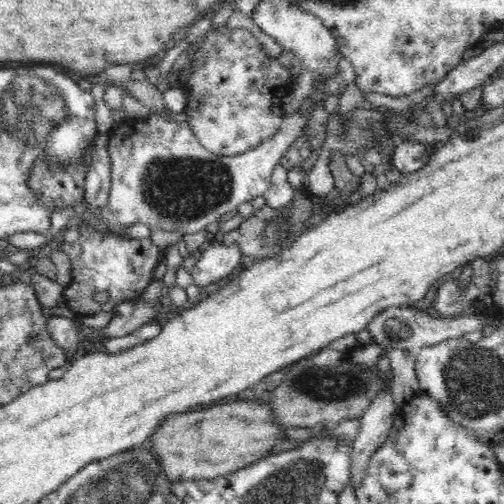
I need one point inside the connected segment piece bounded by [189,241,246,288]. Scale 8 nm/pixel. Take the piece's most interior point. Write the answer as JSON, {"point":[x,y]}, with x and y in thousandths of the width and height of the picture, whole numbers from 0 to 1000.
{"point":[431,518]}

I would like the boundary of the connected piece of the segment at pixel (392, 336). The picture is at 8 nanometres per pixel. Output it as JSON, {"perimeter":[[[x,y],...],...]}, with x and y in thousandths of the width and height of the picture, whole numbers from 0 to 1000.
{"perimeter":[[[813,607],[794,611],[770,611],[742,627],[734,635],[730,657],[742,679],[750,685],[776,687],[806,696],[827,696],[843,687],[869,683],[871,679],[923,667],[931,659],[964,655],[964,637],[956,623],[925,625],[907,633],[885,635],[861,631],[843,617],[821,613]]]}

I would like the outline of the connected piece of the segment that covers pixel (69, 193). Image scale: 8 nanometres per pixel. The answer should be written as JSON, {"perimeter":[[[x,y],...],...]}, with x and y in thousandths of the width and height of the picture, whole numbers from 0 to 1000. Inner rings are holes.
{"perimeter":[[[629,173],[627,177],[619,177],[615,187],[611,187],[611,194],[603,198],[603,206],[595,210],[595,218],[591,222],[563,232],[562,242],[558,246],[556,258],[548,262],[546,270],[540,270],[534,278],[528,278],[522,286],[516,286],[510,294],[498,296],[494,302],[484,302],[480,308],[470,310],[431,310],[421,302],[415,302],[405,294],[393,274],[387,272],[385,260],[381,252],[373,248],[371,242],[349,242],[327,238],[323,232],[308,228],[298,222],[298,226],[280,238],[258,236],[248,248],[238,250],[238,254],[222,254],[216,260],[216,280],[212,286],[212,294],[216,300],[216,313],[222,325],[222,337],[218,337],[218,379],[214,381],[214,401],[208,409],[194,411],[187,415],[171,403],[171,395],[167,395],[167,379],[169,379],[169,347],[175,339],[173,325],[143,325],[135,323],[131,329],[109,327],[101,323],[101,317],[71,317],[71,325],[67,325],[67,333],[60,337],[58,351],[54,353],[54,363],[58,365],[58,373],[65,381],[67,389],[81,389],[81,401],[89,405],[89,409],[97,409],[101,417],[123,417],[127,409],[145,409],[145,427],[155,429],[155,433],[163,433],[165,442],[183,450],[200,450],[200,454],[208,454],[212,458],[230,456],[238,452],[238,456],[250,458],[254,448],[266,448],[266,444],[290,444],[298,454],[300,452],[321,452],[321,456],[337,456],[337,460],[355,460],[357,464],[385,464],[385,460],[397,460],[405,456],[409,448],[417,448],[421,440],[429,440],[433,437],[444,435],[464,423],[472,405],[480,405],[480,401],[494,401],[508,389],[522,389],[528,381],[528,375],[538,367],[536,365],[536,349],[540,349],[540,337],[548,333],[548,325],[556,321],[556,315],[565,310],[567,302],[571,302],[571,294],[583,286],[583,278],[591,274],[591,270],[599,270],[597,262],[605,256],[609,238],[617,232],[613,226],[617,218],[639,200],[653,190],[645,179]]]}

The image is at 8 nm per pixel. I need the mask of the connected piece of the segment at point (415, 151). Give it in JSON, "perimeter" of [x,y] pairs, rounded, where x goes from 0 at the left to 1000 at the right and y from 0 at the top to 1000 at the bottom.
{"perimeter":[[[806,282],[786,290],[782,310],[772,313],[772,325],[782,337],[802,345],[813,345],[833,337],[857,306],[859,290],[831,282]]]}

